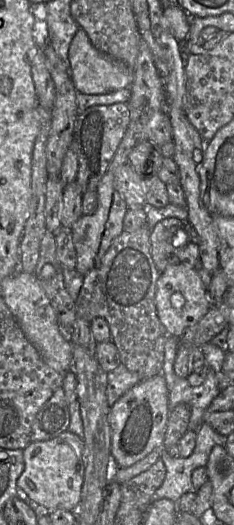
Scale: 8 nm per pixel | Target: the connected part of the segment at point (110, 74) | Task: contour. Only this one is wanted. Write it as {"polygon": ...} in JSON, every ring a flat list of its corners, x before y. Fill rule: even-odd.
{"polygon":[[81,27,76,32,68,53,69,73,78,92,85,94,107,94,124,88,131,88,134,80,134,68,97,50,87,33]]}

